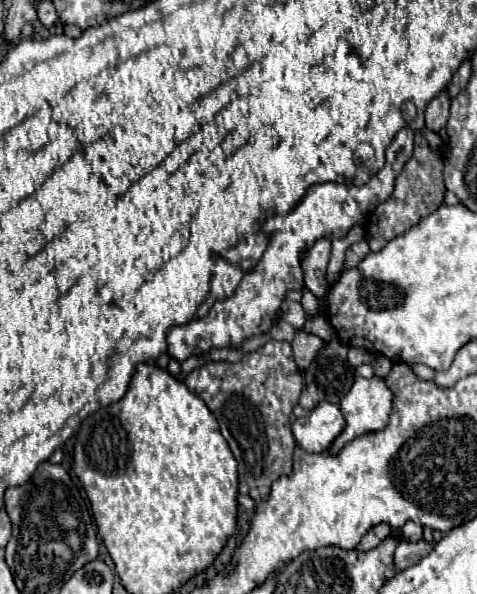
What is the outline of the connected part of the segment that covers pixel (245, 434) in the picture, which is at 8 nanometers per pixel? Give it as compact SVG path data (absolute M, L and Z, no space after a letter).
M270 340L264 346L260 346L256 352L246 354L240 362L230 364L230 362L206 362L204 366L192 370L184 384L194 392L198 398L206 402L210 412L216 416L220 424L220 432L226 438L236 462L238 462L238 474L240 474L240 494L246 494L254 498L256 502L266 500L270 494L272 482L278 476L286 476L292 472L292 452L294 452L294 436L290 430L290 414L292 408L298 404L300 392L304 388L304 378L302 372L298 370L294 356L292 356L292 346L290 342L280 342L280 340Z

